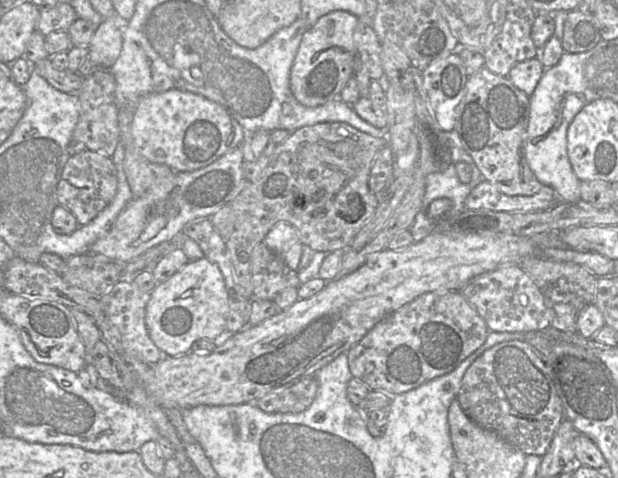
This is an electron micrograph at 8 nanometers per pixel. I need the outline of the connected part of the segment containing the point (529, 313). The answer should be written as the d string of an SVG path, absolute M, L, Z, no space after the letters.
M521 265L501 266L480 274L471 279L461 293L484 319L489 332L527 333L551 327L552 311L539 287Z

